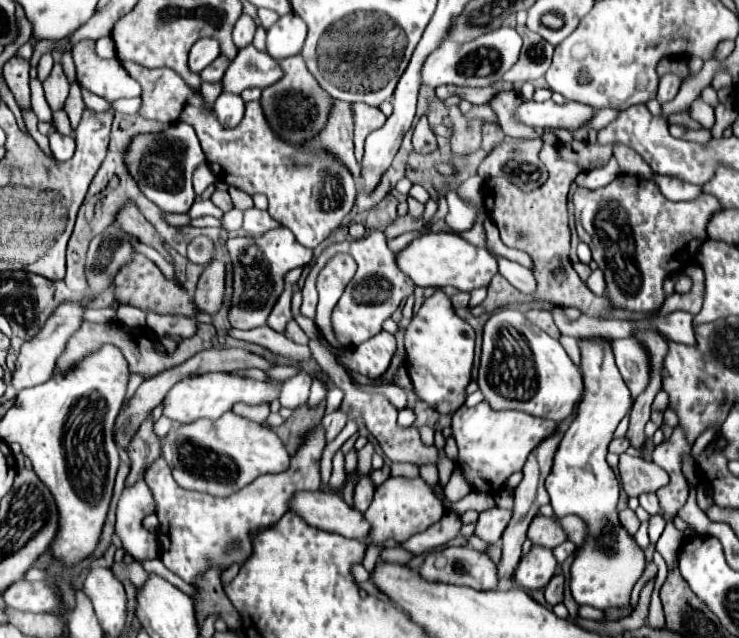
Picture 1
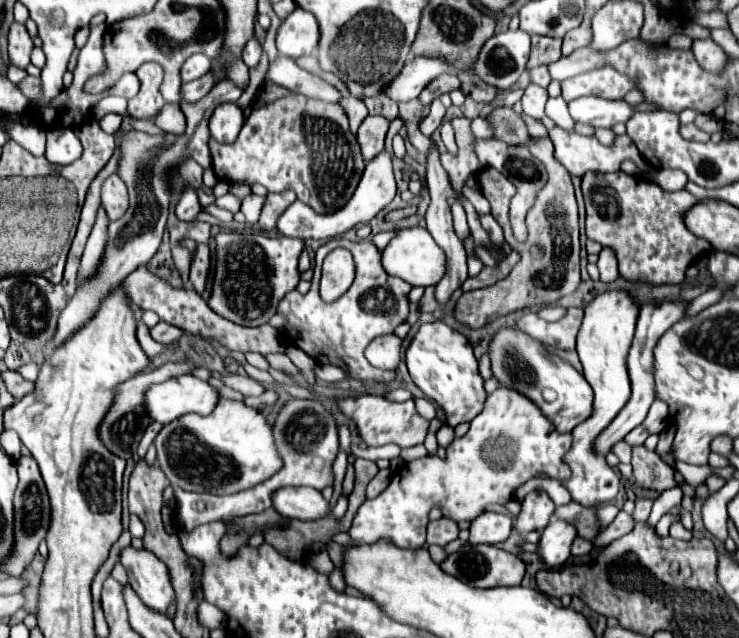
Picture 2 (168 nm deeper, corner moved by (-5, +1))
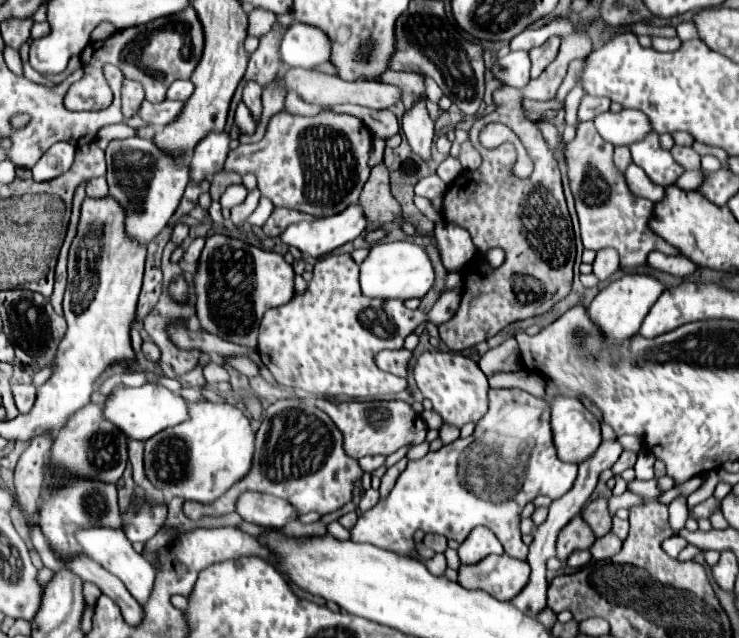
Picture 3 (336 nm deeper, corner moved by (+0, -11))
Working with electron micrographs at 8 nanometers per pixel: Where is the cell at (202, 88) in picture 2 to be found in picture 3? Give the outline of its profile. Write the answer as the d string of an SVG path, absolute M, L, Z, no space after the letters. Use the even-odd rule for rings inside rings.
M148 100L142 102L142 108L138 108L138 116L150 124L150 126L166 126L170 124L182 110L184 102L178 102L178 100L164 100L164 102L158 102L158 104L150 104Z

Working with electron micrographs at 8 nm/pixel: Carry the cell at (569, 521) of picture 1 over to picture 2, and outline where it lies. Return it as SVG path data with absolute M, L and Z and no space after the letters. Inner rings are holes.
M603 504L597 508L597 522L599 522L599 532L603 532L611 522L613 518L617 516L619 508L615 504Z

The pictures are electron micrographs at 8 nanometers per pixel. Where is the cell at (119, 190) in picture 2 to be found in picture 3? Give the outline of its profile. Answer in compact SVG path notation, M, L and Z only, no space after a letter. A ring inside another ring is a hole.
M90 178L90 180L86 182L86 194L88 194L88 196L92 196L92 198L108 196L106 180L104 180L104 178Z

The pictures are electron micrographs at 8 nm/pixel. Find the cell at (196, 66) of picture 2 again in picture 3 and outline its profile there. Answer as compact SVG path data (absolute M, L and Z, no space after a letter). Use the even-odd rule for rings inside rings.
M176 80L170 88L166 98L168 100L188 100L190 94L194 92L194 84L190 80Z

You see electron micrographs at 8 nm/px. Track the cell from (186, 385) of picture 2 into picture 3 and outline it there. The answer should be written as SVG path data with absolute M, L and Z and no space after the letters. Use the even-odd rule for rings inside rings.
M146 384L140 388L122 388L114 390L106 400L104 400L104 412L106 420L110 420L120 432L124 432L126 438L132 440L148 440L150 436L158 434L164 428L176 426L188 418L186 410L186 400L164 386L154 386Z

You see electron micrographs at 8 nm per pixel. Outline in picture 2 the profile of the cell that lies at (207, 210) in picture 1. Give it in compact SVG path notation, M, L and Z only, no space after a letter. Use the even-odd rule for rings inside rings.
M227 194L227 196L223 196L223 198L217 198L215 204L217 204L219 208L225 208L225 210L233 212L233 214L235 214L235 212L239 210L239 206L241 206L241 202L239 202L235 196L231 196L231 194Z

